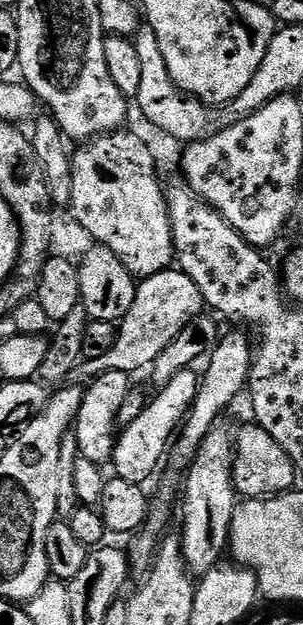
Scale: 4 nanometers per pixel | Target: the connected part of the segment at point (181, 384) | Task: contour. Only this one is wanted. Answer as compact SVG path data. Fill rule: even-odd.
M187 368L174 374L171 382L165 388L159 389L153 400L151 397L150 402L145 403L142 415L119 433L110 461L111 467L116 467L115 475L119 479L144 486L152 475L157 475L156 467L165 463L170 441L178 425L187 417L190 398L196 396L200 389L200 376L194 373L192 368Z

